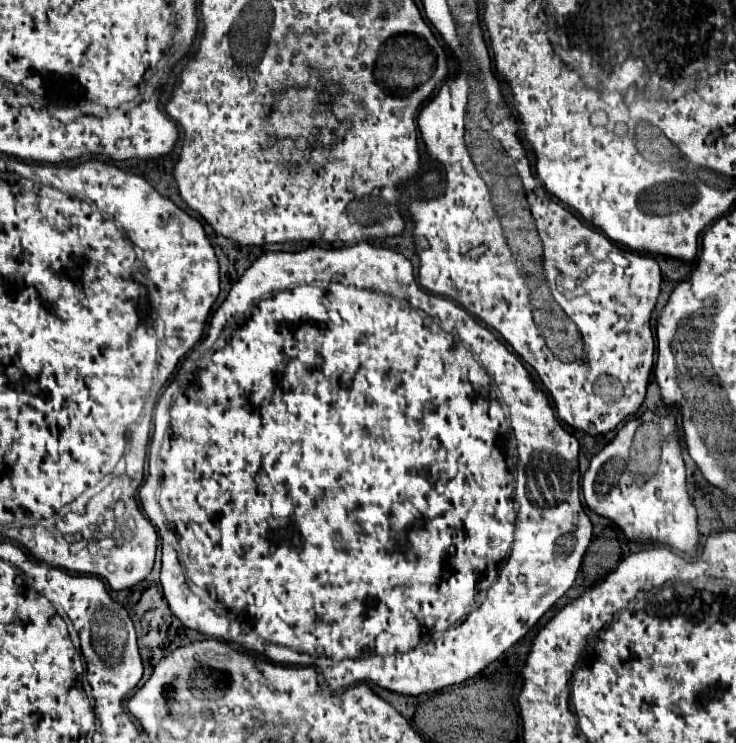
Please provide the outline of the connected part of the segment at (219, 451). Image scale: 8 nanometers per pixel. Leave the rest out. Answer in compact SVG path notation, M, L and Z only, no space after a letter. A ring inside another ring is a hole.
M361 242L361 244L341 248L341 250L325 250L325 248L313 246L313 248L307 248L303 252L265 252L233 284L227 300L213 314L213 320L207 328L205 338L185 356L183 364L175 372L171 386L173 384L177 385L177 390L169 393L168 388L165 388L156 406L155 434L153 434L151 452L149 452L149 472L147 472L145 483L143 481L139 488L138 497L147 518L153 522L153 526L161 534L161 546L163 546L163 550L161 550L163 552L163 558L161 558L163 582L161 582L161 586L163 586L163 594L169 602L171 612L187 628L193 628L205 636L211 636L211 638L221 638L221 640L239 644L245 650L253 648L253 650L265 654L269 660L279 662L279 664L299 664L299 666L315 666L317 664L331 690L343 690L343 688L353 686L355 682L375 682L377 686L387 688L387 690L397 692L397 694L419 696L425 692L437 692L445 686L461 684L461 682L473 678L475 674L479 674L485 666L489 666L505 650L509 650L517 640L521 640L535 626L535 622L573 586L573 582L577 578L583 554L585 554L585 550L591 542L591 534L593 534L593 526L591 526L591 522L589 522L589 518L581 506L581 498L579 498L581 488L579 488L579 468L577 468L577 456L579 456L577 438L573 434L569 434L559 424L553 408L549 406L547 396L543 394L541 388L535 386L529 372L521 364L521 360L515 354L511 354L495 338L495 334L491 330L481 326L459 304L423 290L413 278L411 262L394 250L375 246L370 242ZM507 457L516 457L517 459L514 473L513 466L509 466L509 458Z

